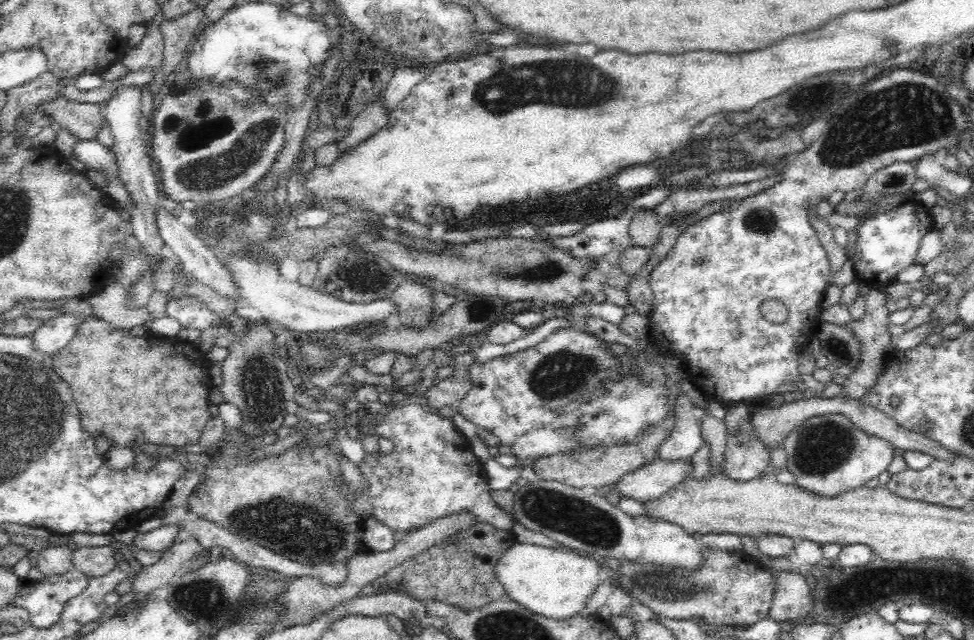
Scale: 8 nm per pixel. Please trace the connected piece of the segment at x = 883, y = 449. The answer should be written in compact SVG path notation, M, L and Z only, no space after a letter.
M828 413L808 418L783 440L787 469L794 474L794 484L802 489L834 498L862 486L888 470L895 456L895 446L866 433L848 417Z

